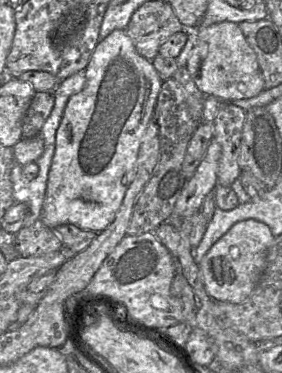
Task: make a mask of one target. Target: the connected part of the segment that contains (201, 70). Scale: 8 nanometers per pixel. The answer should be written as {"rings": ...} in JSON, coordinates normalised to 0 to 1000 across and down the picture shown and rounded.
{"rings":[[[794,56],[691,86],[691,121],[660,177],[702,239],[784,271],[883,265],[936,239],[936,212],[897,131],[840,62]]]}

